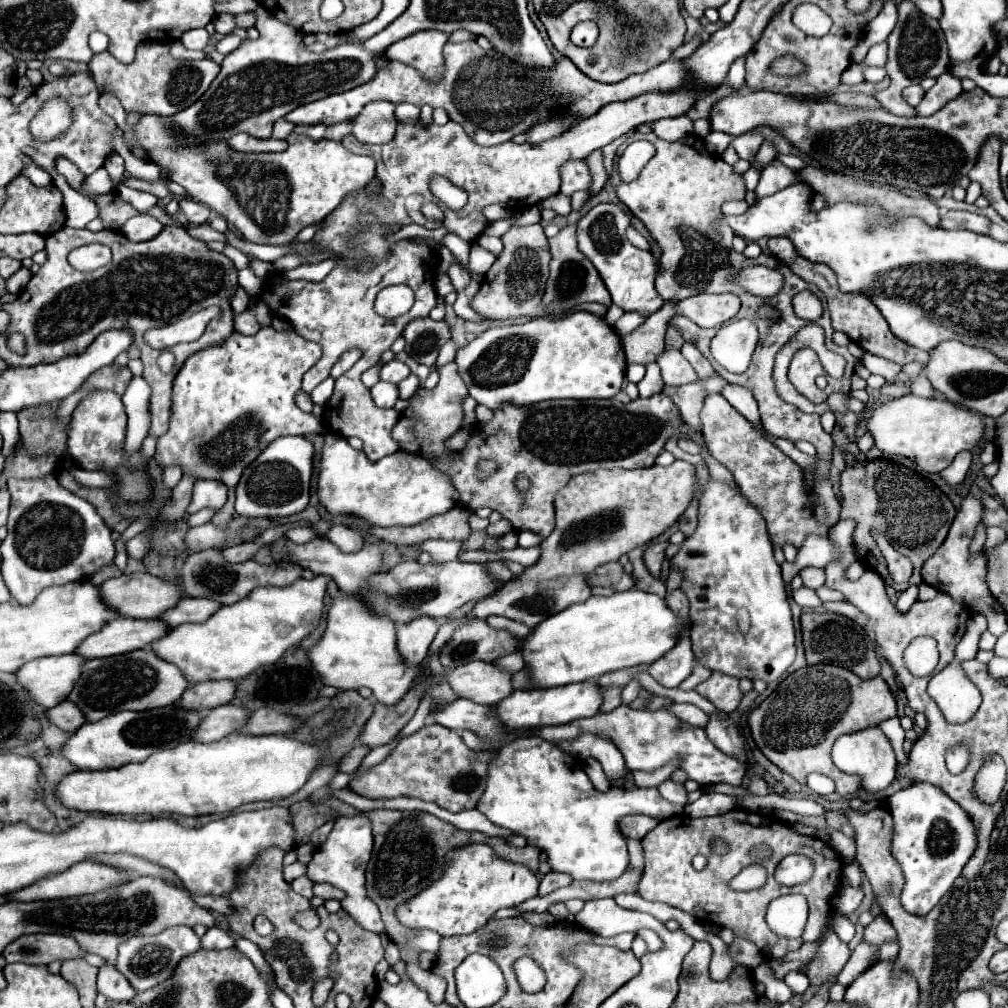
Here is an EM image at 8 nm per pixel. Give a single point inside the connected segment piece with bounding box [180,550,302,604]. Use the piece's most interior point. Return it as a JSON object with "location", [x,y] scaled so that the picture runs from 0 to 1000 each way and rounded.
{"location":[203,569]}

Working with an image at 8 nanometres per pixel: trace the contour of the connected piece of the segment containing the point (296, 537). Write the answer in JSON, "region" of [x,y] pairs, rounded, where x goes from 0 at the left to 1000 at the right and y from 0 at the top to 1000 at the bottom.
{"region":[[[290,524],[284,528],[284,532],[294,540],[302,540],[302,538],[312,536],[313,528],[312,528],[312,524]]]}

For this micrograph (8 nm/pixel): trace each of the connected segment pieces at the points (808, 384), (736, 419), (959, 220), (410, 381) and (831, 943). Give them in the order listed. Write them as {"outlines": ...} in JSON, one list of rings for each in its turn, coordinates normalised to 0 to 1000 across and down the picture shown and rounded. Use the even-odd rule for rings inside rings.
{"outlines":[[[[804,345],[792,347],[788,351],[788,357],[782,367],[782,375],[790,383],[790,387],[794,387],[808,401],[815,401],[825,389],[841,389],[845,371],[847,371],[847,361],[841,361],[837,375],[833,375],[833,377],[821,375],[821,383],[813,387],[808,377],[812,373],[819,373],[819,371],[817,371],[817,365],[815,365],[810,349]]],[[[716,391],[700,393],[694,417],[704,452],[726,468],[738,494],[748,500],[758,512],[764,534],[768,538],[784,538],[788,542],[794,542],[802,530],[821,530],[821,524],[812,522],[812,518],[808,516],[808,494],[806,490],[798,488],[796,464],[766,438],[756,435],[756,431],[748,423],[744,423],[744,419],[740,419]]],[[[944,210],[935,214],[935,224],[944,224],[946,228],[950,226],[958,226],[964,230],[972,230],[972,232],[982,232],[982,218],[972,214],[972,212],[964,212],[964,210]]],[[[407,371],[407,375],[403,375],[399,381],[395,381],[397,395],[399,395],[399,397],[405,397],[405,395],[415,387],[415,383],[417,383],[417,375],[411,373],[411,371]]],[[[823,925],[812,938],[812,946],[796,960],[804,970],[804,978],[813,978],[823,968],[830,969],[844,948],[844,943],[827,925]]]]}

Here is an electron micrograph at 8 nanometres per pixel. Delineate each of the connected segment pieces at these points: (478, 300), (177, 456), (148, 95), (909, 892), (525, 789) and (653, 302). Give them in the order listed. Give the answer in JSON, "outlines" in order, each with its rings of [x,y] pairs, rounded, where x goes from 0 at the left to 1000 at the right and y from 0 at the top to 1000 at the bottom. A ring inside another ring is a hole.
{"outlines":[[[[536,222],[528,224],[510,224],[498,234],[500,248],[492,256],[488,266],[484,268],[482,276],[474,292],[468,298],[468,306],[486,317],[502,317],[512,313],[536,313],[538,312],[538,294],[542,286],[542,278],[546,272],[546,248],[544,238],[540,234],[540,226]],[[522,304],[522,312],[520,312]]],[[[260,323],[252,333],[232,329],[224,339],[190,351],[173,377],[169,425],[157,435],[155,458],[179,460],[194,474],[212,474],[234,482],[240,466],[278,433],[321,429],[319,413],[300,409],[292,393],[300,373],[317,355],[319,347],[290,325],[272,327]]],[[[141,42],[137,44],[135,60],[131,63],[117,62],[109,52],[93,54],[87,69],[99,91],[113,93],[125,109],[135,109],[141,113],[171,115],[188,103],[192,103],[216,75],[218,65],[208,60],[175,60],[169,56],[167,42]]],[[[921,776],[903,778],[881,792],[887,810],[885,847],[893,855],[899,877],[895,899],[909,909],[921,907],[931,893],[942,883],[962,847],[968,843],[968,827],[960,808],[942,794],[931,780]]],[[[512,732],[506,736],[506,742],[496,742],[494,748],[486,754],[484,776],[474,796],[474,804],[492,819],[504,821],[506,825],[520,829],[526,839],[532,839],[534,843],[542,845],[548,863],[562,865],[569,873],[597,875],[617,869],[624,858],[622,831],[613,822],[613,815],[617,810],[647,808],[649,812],[657,813],[657,811],[677,808],[678,800],[663,796],[655,790],[651,782],[609,782],[601,788],[593,786],[581,770],[577,756],[573,752],[569,752],[567,758],[565,748],[538,732]]],[[[593,202],[573,220],[573,246],[595,270],[607,300],[621,310],[633,310],[637,313],[649,312],[659,300],[649,286],[649,276],[653,272],[653,262],[649,254],[641,248],[629,246],[621,236],[621,226],[625,216],[611,202]]]]}

